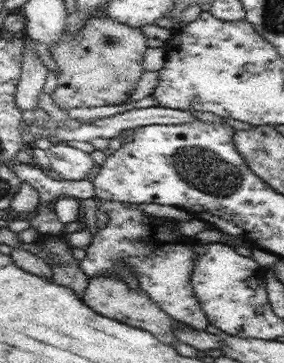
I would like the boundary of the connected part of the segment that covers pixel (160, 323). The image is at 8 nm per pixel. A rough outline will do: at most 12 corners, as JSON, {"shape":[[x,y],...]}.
{"shape":[[93,278],[83,300],[101,316],[177,342],[171,320],[141,288]]}

